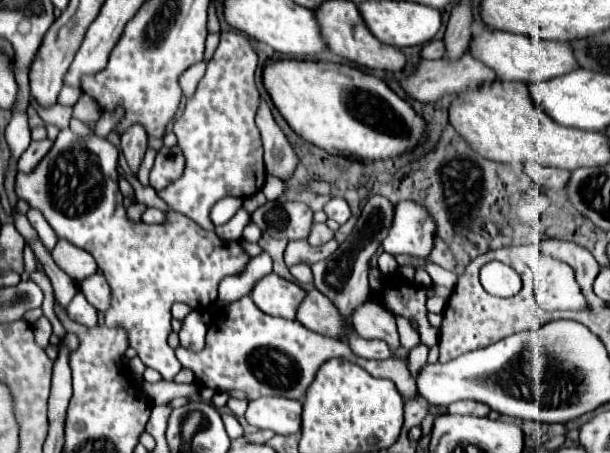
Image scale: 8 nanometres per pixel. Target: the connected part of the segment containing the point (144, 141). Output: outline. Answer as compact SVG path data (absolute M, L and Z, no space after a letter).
M138 123L130 125L122 135L122 153L130 163L132 171L138 171L146 147L148 147L148 133L144 131L144 127Z

